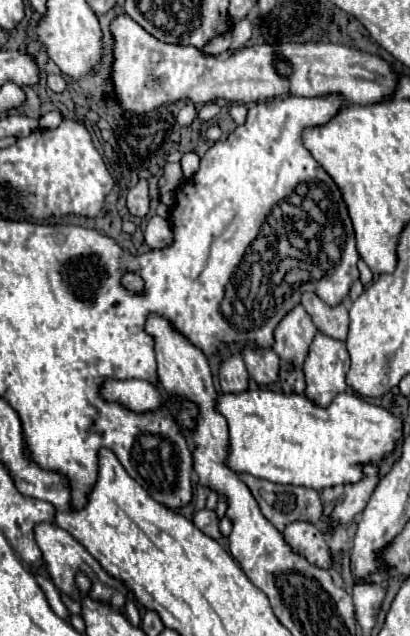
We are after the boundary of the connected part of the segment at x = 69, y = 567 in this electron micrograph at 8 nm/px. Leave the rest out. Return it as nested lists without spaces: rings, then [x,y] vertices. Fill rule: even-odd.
[[[38,523],[38,525],[34,527],[34,535],[36,535],[36,543],[38,543],[40,551],[42,551],[42,559],[44,559],[46,571],[50,573],[52,581],[56,583],[56,587],[58,587],[62,593],[70,595],[72,599],[78,599],[78,589],[76,589],[76,585],[74,585],[74,575],[76,575],[78,571],[84,571],[84,573],[92,579],[90,597],[100,599],[100,601],[108,601],[108,605],[112,605],[112,607],[116,607],[116,609],[124,609],[126,589],[122,587],[122,583],[120,583],[120,581],[114,581],[114,579],[98,565],[98,561],[96,561],[76,539],[72,539],[72,535],[70,535],[68,531],[56,527],[54,523]],[[116,583],[122,587],[122,591],[120,591],[120,589],[118,589],[118,591],[114,589]]]

